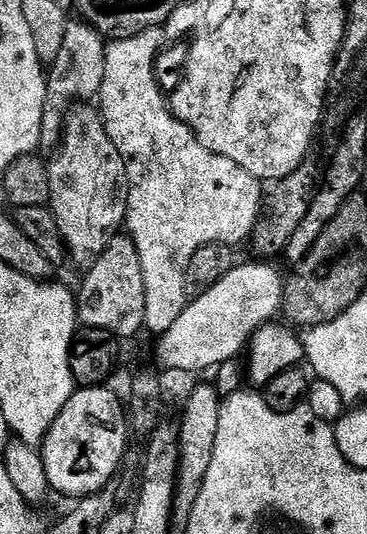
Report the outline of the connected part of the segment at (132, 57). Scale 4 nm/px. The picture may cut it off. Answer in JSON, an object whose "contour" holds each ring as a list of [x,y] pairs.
{"contour":[[[162,29],[146,30],[132,38],[117,38],[107,42],[105,80],[97,95],[97,109],[107,123],[107,131],[117,144],[117,152],[127,161],[127,221],[126,233],[135,242],[141,256],[141,272],[145,276],[144,327],[155,336],[173,328],[177,316],[186,308],[189,295],[185,288],[185,272],[193,252],[205,244],[220,242],[238,247],[238,242],[250,239],[261,220],[265,206],[265,186],[249,176],[241,164],[233,164],[225,156],[209,152],[195,139],[195,133],[180,118],[175,117],[168,99],[159,91],[155,79],[155,57],[163,42]]]}

